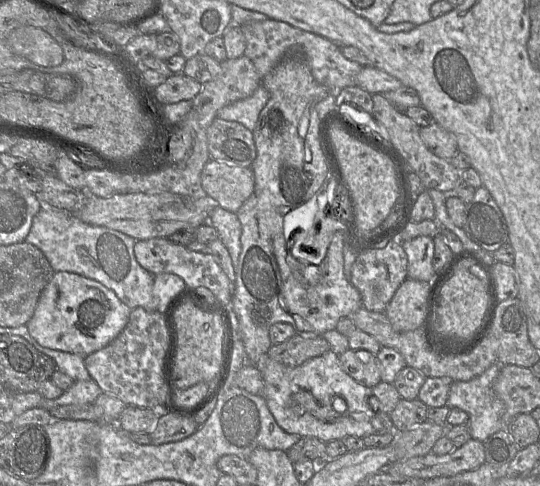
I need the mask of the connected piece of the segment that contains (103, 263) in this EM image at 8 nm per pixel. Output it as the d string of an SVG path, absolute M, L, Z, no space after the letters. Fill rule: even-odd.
M43 206L33 218L26 242L40 249L55 272L70 272L100 282L114 291L117 297L131 310L142 307L147 311L158 311L159 300L153 294L154 275L141 267L134 255L136 240L122 232L93 226L81 221L72 213Z

